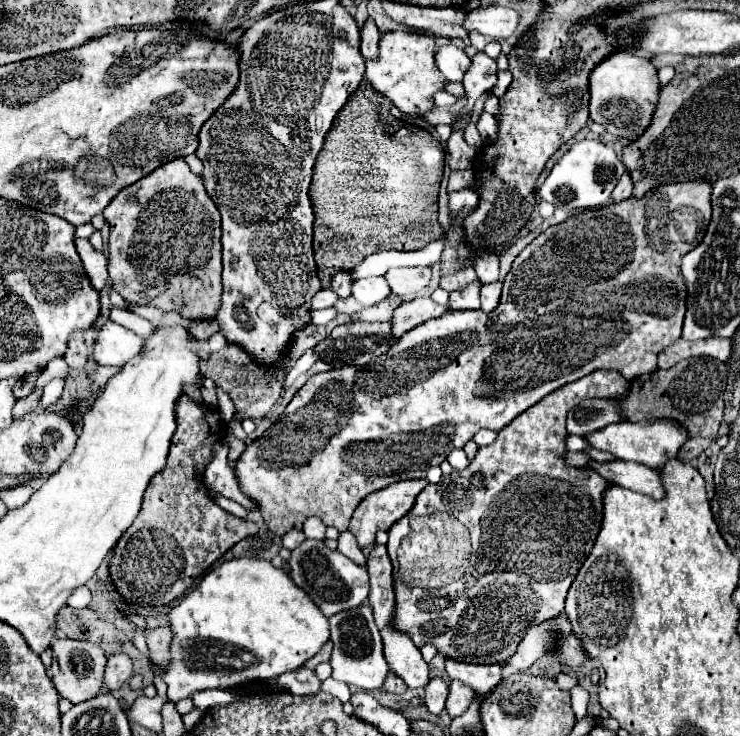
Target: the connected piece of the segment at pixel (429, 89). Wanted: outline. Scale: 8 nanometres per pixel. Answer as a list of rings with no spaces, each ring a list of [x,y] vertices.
[[[395,30],[381,34],[379,56],[365,60],[365,78],[405,114],[425,114],[433,108],[433,94],[443,88],[445,78],[435,66],[435,38],[419,32]]]

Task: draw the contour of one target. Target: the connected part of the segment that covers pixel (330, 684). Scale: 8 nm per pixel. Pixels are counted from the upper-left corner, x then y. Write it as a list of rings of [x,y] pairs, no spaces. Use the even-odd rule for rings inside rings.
[[[327,678],[327,680],[321,682],[321,692],[327,692],[327,694],[339,698],[343,704],[349,702],[349,696],[351,696],[349,686],[345,686],[345,684],[341,684],[341,682],[333,680],[333,678]]]

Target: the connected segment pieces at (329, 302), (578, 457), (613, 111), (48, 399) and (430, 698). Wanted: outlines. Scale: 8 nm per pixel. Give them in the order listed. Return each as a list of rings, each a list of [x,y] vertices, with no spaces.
[[[329,288],[327,290],[319,290],[313,298],[311,298],[311,308],[329,308],[333,306],[337,300],[335,292],[331,292]]]
[[[569,448],[567,450],[569,452],[564,456],[564,461],[569,466],[583,467],[591,461],[585,452],[582,452],[584,450],[569,450]]]
[[[613,52],[605,60],[601,60],[589,74],[591,120],[601,124],[607,132],[615,136],[635,140],[649,126],[657,102],[657,92],[659,92],[657,76],[649,60],[627,52]]]
[[[53,380],[53,384],[45,388],[45,394],[41,396],[37,410],[41,410],[41,408],[47,408],[49,404],[57,402],[57,398],[61,396],[61,392],[63,392],[63,384],[61,384],[61,380]]]
[[[431,678],[431,682],[425,686],[425,706],[431,714],[439,714],[445,708],[447,700],[447,686],[441,678]]]

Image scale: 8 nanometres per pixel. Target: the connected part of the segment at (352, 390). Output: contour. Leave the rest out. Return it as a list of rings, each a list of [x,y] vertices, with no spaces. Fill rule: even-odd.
[[[689,182],[689,184],[673,184],[673,186],[667,184],[661,188],[653,188],[653,192],[649,192],[649,196],[643,196],[641,200],[629,198],[617,204],[613,202],[605,208],[581,212],[565,220],[563,224],[547,228],[515,258],[509,274],[505,276],[499,306],[493,312],[485,314],[481,310],[463,310],[463,312],[449,310],[445,312],[445,316],[439,316],[437,320],[427,320],[425,324],[413,328],[413,332],[407,332],[405,336],[401,336],[401,340],[397,340],[397,344],[389,348],[383,356],[377,356],[377,360],[371,360],[365,366],[345,366],[339,370],[311,376],[305,382],[305,386],[293,396],[293,400],[287,404],[285,412],[275,420],[275,424],[269,430],[265,430],[263,436],[259,436],[253,444],[245,446],[243,454],[235,464],[235,474],[239,478],[241,492],[251,500],[255,500],[267,528],[275,536],[287,534],[297,522],[303,524],[311,516],[319,518],[325,526],[333,526],[339,532],[345,532],[353,516],[353,510],[359,506],[359,502],[365,496],[401,480],[425,478],[429,466],[439,466],[451,454],[451,450],[463,448],[465,442],[473,438],[477,430],[489,428],[499,432],[513,418],[517,418],[521,412],[537,404],[543,396],[551,394],[553,390],[569,382],[575,382],[597,368],[617,370],[627,380],[631,380],[633,376],[641,376],[657,370],[659,352],[681,338],[681,326],[685,316],[685,282],[681,276],[681,258],[701,242],[701,236],[705,234],[709,220],[711,220],[711,184]],[[645,308],[659,308],[659,314],[645,312]]]

